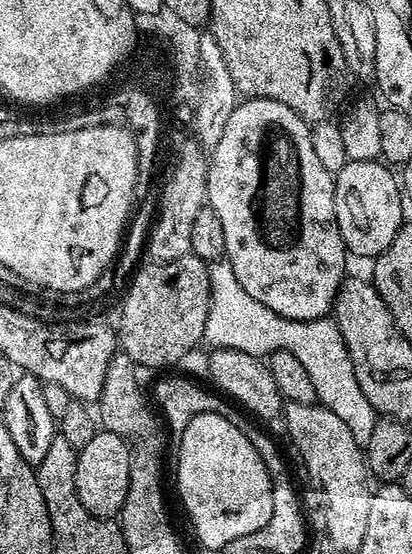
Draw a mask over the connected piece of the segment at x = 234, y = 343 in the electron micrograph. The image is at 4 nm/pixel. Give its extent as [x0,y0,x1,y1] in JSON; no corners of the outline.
[204,260,379,448]

